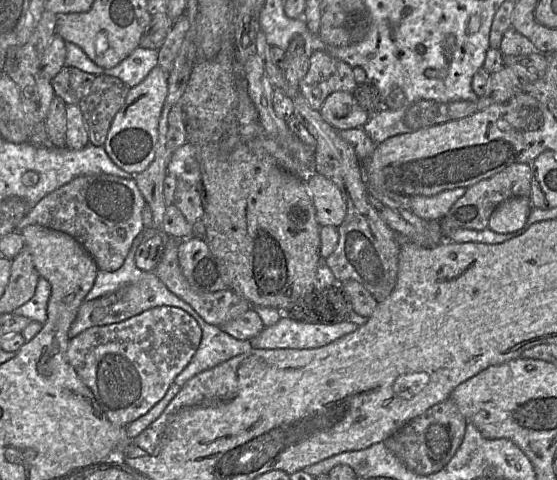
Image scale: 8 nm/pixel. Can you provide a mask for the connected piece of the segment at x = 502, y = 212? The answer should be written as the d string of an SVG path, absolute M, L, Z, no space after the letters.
M529 197L507 199L496 207L487 227L496 233L517 231L525 225L531 207Z

